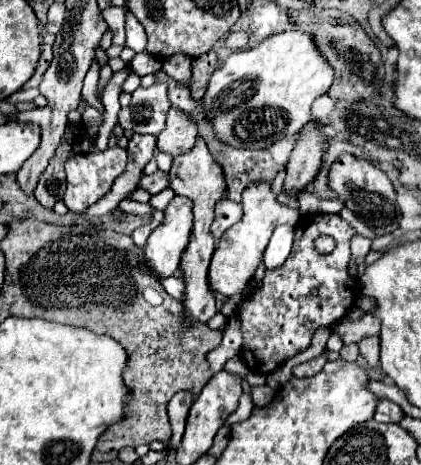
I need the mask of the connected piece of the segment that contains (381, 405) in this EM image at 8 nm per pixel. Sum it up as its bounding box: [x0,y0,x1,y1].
[375,400,405,424]

